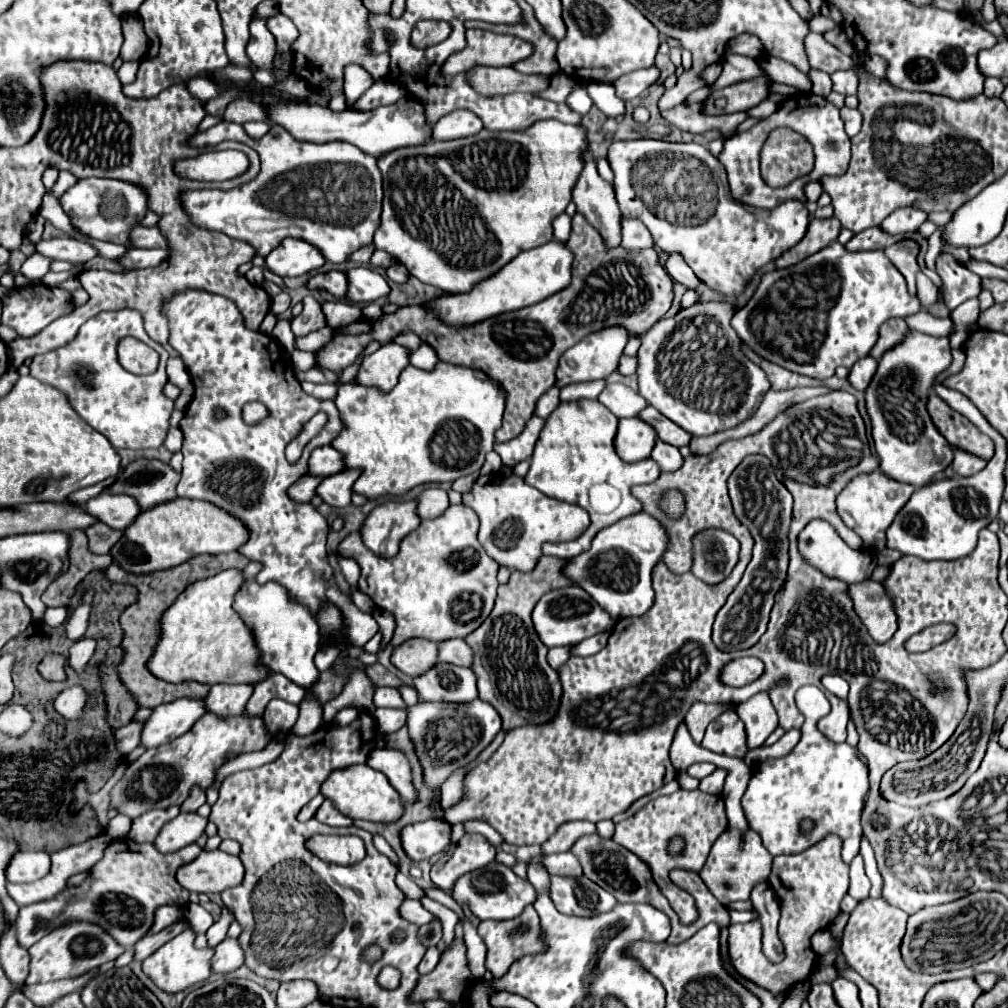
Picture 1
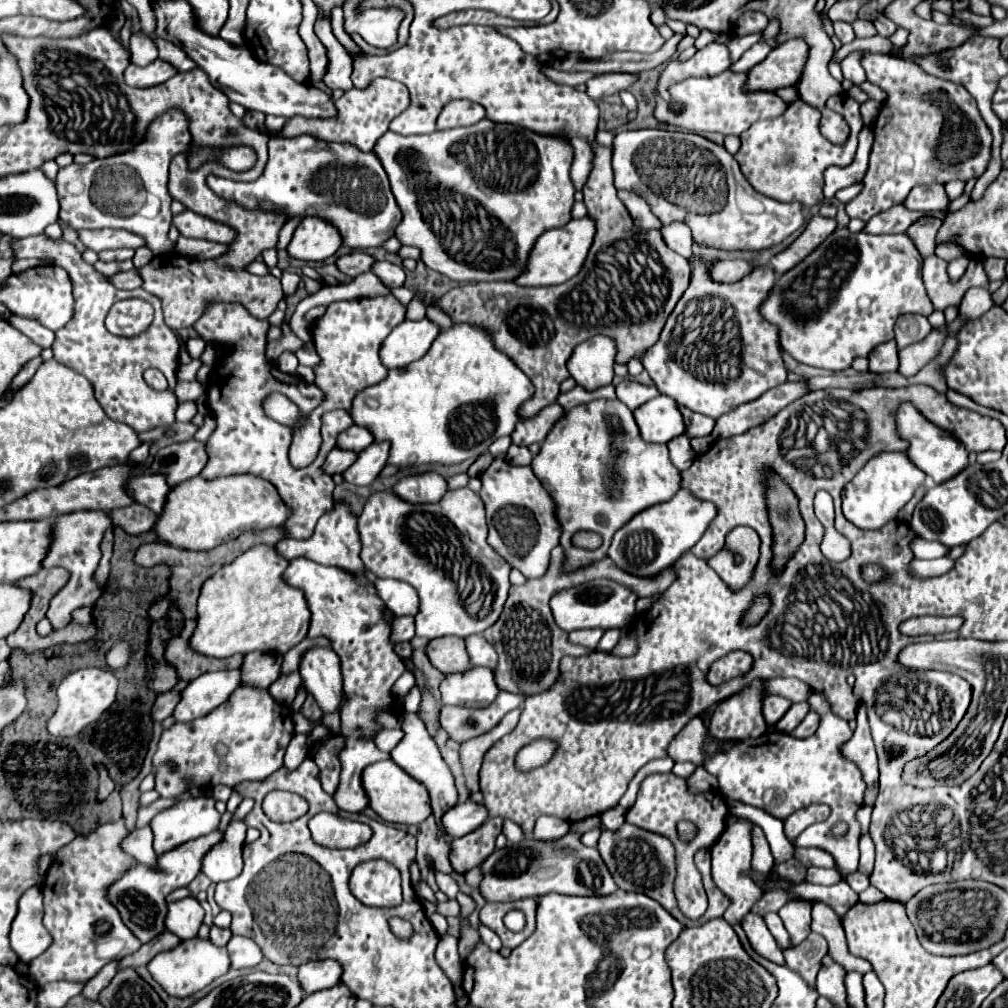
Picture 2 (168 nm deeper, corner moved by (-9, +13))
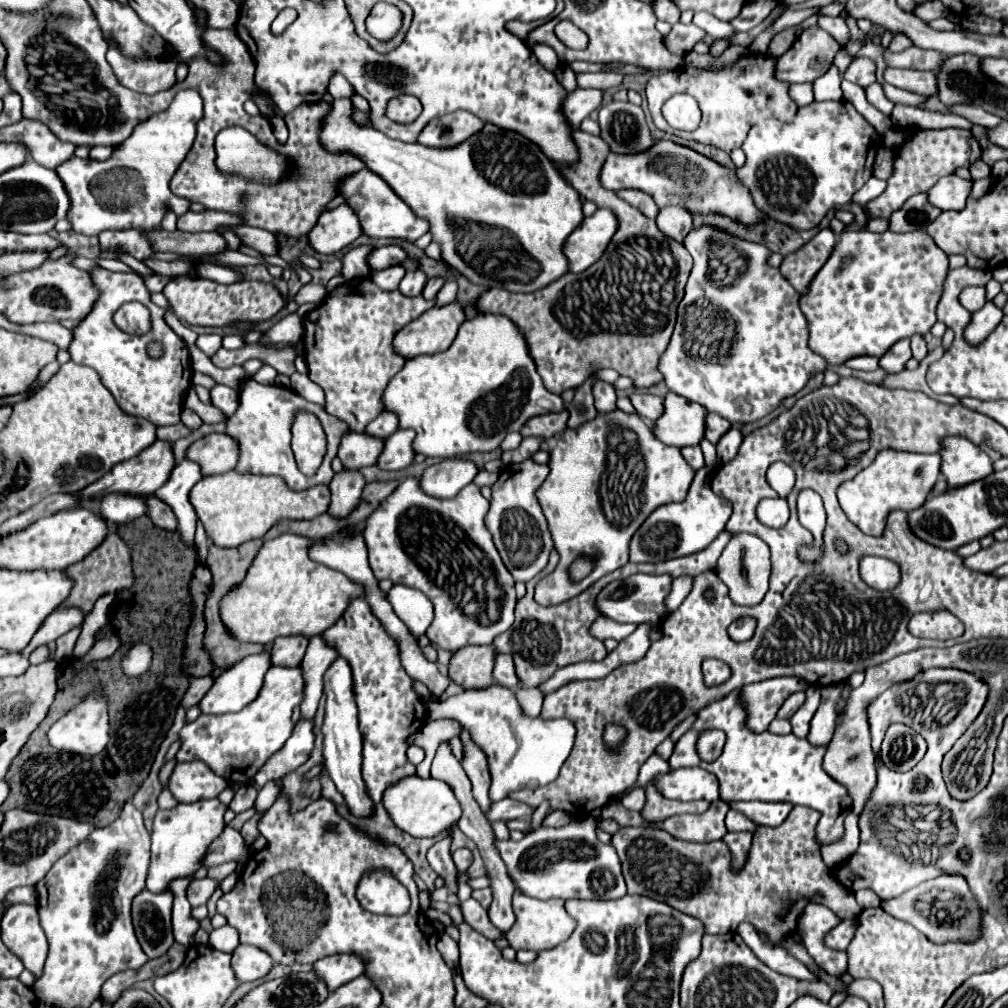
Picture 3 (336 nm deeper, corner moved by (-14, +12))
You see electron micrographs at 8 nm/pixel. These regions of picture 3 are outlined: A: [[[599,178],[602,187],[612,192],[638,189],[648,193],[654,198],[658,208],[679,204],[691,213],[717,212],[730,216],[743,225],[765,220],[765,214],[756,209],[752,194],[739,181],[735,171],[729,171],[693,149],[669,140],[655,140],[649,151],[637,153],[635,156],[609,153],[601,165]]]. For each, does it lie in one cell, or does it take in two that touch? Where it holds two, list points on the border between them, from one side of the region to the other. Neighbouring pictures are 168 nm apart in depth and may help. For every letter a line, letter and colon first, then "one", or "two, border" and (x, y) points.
A: one

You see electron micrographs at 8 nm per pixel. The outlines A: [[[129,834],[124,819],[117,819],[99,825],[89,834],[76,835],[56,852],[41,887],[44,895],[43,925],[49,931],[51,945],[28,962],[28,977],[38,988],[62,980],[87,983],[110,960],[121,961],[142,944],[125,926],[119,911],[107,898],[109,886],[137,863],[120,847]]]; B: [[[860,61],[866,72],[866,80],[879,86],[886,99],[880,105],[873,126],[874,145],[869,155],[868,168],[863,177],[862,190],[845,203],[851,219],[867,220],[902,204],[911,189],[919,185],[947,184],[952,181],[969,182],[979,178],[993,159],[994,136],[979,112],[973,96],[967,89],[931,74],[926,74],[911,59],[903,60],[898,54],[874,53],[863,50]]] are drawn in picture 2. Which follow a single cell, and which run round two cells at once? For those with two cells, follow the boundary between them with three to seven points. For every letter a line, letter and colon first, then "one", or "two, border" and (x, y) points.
A: one
B: one

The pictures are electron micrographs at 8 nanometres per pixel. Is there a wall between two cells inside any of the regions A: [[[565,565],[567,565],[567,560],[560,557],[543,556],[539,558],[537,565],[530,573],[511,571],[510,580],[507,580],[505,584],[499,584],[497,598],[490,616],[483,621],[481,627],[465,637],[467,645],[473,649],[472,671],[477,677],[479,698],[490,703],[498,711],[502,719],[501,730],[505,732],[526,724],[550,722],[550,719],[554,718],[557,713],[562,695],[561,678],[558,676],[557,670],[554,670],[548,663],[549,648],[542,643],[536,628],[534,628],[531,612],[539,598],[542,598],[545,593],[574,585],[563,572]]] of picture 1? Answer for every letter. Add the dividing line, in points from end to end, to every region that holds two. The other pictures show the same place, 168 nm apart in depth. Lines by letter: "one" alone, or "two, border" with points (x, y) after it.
A: one

